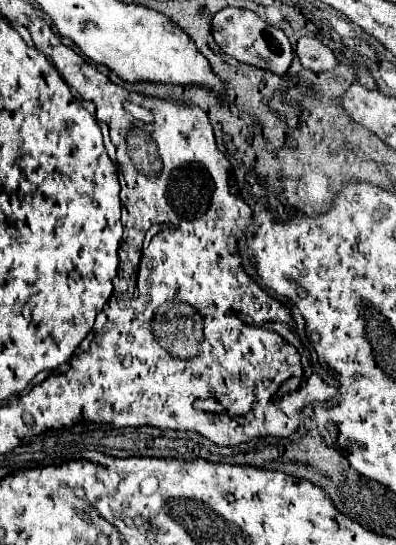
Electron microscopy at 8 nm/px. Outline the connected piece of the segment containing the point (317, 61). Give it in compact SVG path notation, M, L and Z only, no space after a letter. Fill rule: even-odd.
M312 37L298 39L296 55L298 55L300 63L310 71L332 71L338 65L332 51L324 43L320 43L318 39L312 39Z

